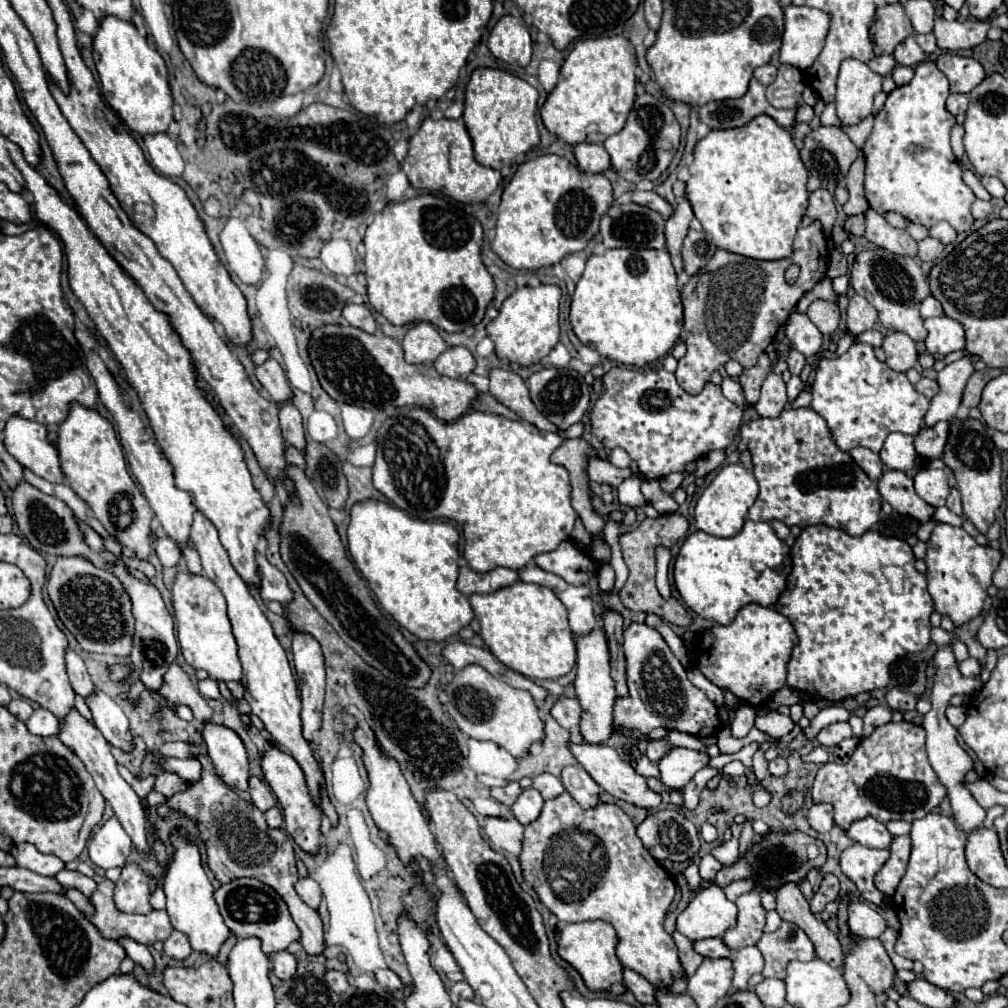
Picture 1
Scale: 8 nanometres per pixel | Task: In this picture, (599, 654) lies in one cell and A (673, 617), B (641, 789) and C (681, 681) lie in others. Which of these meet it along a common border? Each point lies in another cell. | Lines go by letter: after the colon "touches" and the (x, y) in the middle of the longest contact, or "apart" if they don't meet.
A: apart
B: touches (594, 743)
C: touches (613, 711)

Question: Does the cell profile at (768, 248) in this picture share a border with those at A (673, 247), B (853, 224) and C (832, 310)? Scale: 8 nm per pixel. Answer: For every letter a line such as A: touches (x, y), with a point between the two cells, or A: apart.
A: touches (691, 206)
B: apart
C: apart

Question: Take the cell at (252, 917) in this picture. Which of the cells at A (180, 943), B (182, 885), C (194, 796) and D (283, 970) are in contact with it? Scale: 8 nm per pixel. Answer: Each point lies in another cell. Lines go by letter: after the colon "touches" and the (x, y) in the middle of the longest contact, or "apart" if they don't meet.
A: apart
B: touches (221, 913)
C: touches (277, 893)
D: touches (278, 951)

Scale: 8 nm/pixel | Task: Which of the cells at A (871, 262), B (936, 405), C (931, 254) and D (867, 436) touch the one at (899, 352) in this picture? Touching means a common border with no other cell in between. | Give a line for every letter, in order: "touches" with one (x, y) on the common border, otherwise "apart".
A: touches (903, 333)
B: apart
C: apart
D: touches (891, 367)

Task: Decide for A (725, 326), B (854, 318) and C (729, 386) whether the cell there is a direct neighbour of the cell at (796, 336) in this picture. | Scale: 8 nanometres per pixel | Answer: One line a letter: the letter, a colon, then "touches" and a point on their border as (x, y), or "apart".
A: touches (788, 315)
B: apart
C: apart

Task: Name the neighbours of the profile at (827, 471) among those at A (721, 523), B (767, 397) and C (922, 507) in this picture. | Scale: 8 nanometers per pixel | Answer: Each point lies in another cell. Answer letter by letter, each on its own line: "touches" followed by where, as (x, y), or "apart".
A: touches (757, 494)
B: touches (772, 417)
C: touches (879, 492)

